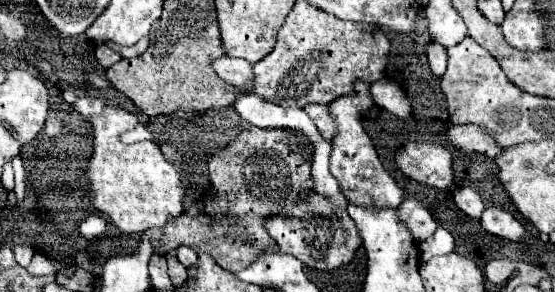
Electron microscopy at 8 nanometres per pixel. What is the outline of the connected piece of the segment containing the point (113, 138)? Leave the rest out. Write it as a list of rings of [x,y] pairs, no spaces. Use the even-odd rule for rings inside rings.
[[[106,106],[100,114],[88,118],[94,130],[94,150],[86,178],[92,186],[92,204],[106,214],[122,234],[142,234],[150,226],[164,224],[170,214],[180,216],[186,196],[182,174],[168,166],[160,148],[154,142],[142,140],[136,144],[122,144],[120,134],[138,124],[138,116],[116,106]]]

